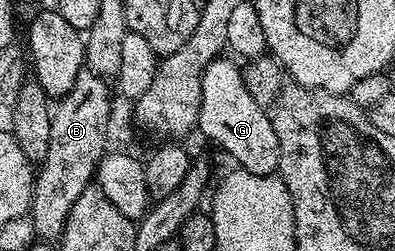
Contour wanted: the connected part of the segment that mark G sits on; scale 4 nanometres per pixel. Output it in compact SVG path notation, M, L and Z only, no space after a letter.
M213 60L203 74L203 94L199 106L197 128L217 148L222 148L234 161L236 167L251 174L272 176L279 166L279 138L267 119L259 110L259 102L251 98L251 90L245 85L244 71L233 60Z

